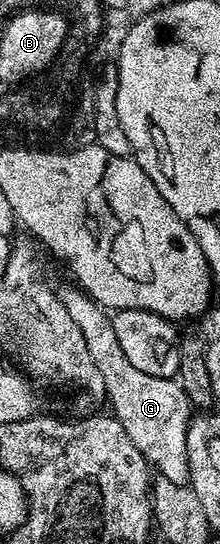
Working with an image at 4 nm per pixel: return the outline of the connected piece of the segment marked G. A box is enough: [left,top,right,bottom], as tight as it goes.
[59,286,193,484]

